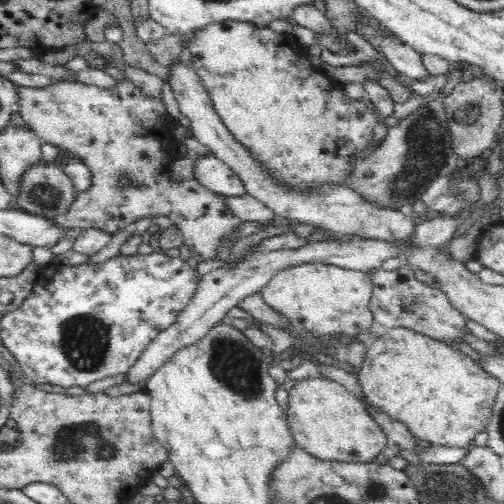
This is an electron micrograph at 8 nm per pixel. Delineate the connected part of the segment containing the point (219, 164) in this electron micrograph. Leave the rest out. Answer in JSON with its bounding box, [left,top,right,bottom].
[193,155,245,197]

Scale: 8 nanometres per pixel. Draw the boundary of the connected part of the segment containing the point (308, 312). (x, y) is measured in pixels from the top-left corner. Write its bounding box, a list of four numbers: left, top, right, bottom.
[260,263,373,336]

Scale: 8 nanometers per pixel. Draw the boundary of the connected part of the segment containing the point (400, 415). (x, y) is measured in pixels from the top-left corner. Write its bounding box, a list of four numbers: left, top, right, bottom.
[357,328,502,447]

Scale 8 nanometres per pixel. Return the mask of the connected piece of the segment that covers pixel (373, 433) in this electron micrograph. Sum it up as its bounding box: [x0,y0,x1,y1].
[287,377,391,463]

